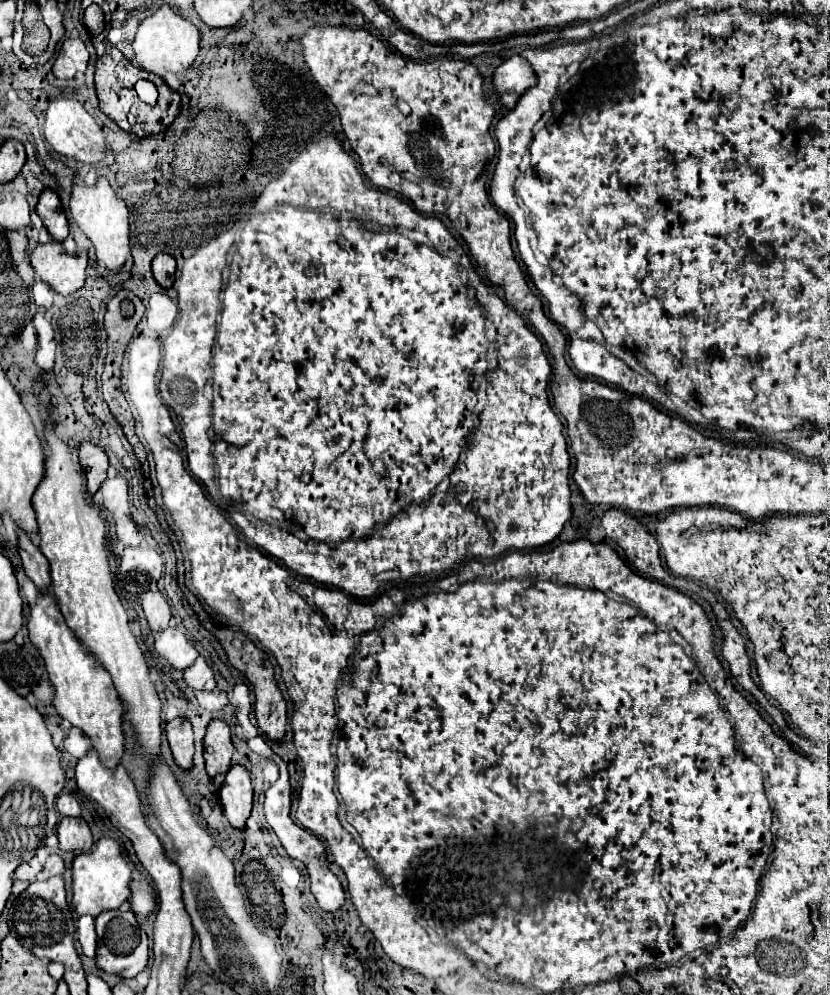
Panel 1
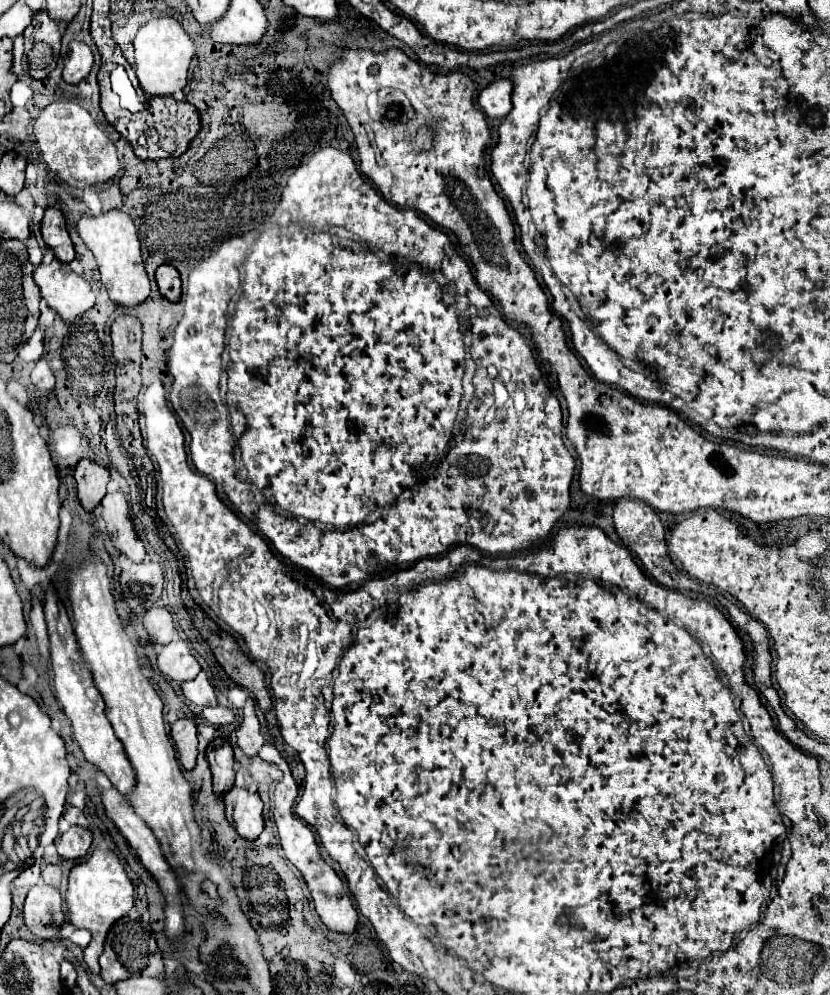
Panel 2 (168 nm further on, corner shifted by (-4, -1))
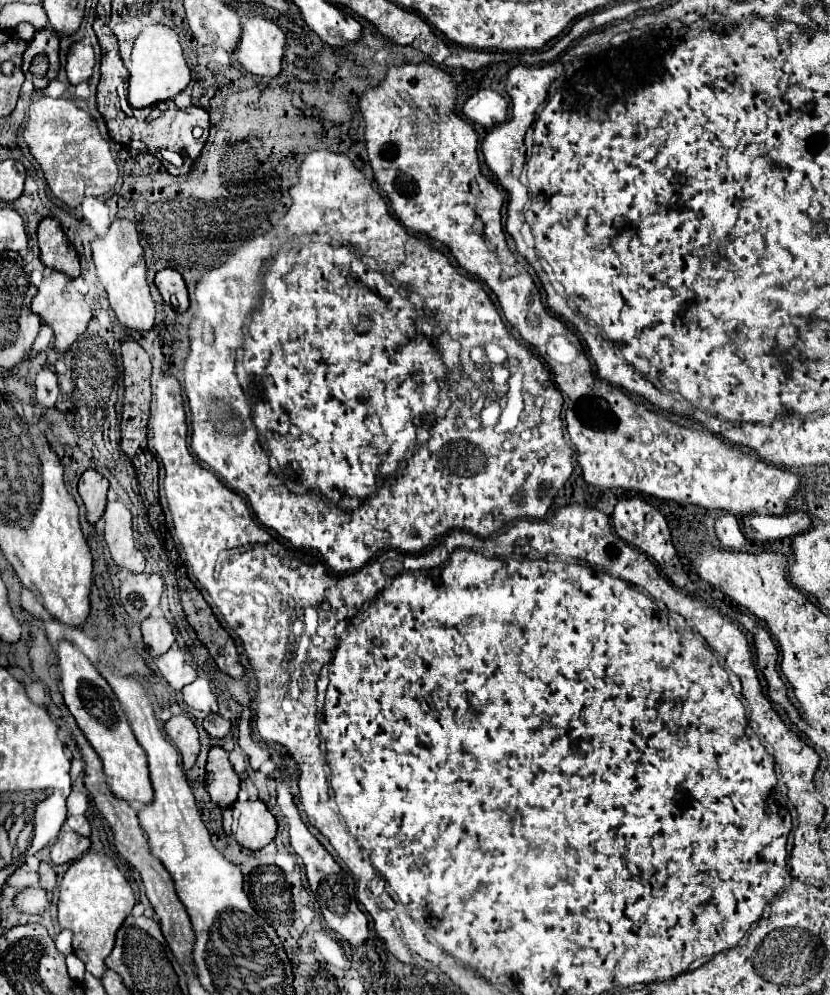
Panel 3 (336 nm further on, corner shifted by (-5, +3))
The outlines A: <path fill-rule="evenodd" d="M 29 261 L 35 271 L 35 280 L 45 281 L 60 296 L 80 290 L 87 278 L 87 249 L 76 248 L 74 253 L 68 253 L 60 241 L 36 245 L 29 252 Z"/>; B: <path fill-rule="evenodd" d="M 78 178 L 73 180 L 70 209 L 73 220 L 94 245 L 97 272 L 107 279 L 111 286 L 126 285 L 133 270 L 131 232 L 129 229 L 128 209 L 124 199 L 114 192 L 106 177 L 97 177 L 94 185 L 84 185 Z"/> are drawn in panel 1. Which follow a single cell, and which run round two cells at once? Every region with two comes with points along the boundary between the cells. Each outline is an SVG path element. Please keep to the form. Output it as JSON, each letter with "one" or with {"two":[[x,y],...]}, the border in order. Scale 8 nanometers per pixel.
{"A":"one","B":"one"}

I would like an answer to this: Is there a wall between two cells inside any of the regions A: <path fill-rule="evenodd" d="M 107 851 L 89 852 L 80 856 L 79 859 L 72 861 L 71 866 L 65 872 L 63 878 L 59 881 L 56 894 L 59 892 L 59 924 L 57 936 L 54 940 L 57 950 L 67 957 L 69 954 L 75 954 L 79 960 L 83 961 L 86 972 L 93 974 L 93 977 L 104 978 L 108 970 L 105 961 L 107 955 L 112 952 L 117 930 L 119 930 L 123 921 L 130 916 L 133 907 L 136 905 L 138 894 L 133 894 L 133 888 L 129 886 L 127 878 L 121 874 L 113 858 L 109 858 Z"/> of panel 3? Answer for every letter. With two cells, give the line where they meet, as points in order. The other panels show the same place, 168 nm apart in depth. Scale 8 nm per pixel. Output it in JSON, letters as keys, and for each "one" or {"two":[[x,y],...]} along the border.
{"A":{"two":[[59,929],[69,928],[71,930],[72,953]]}}

